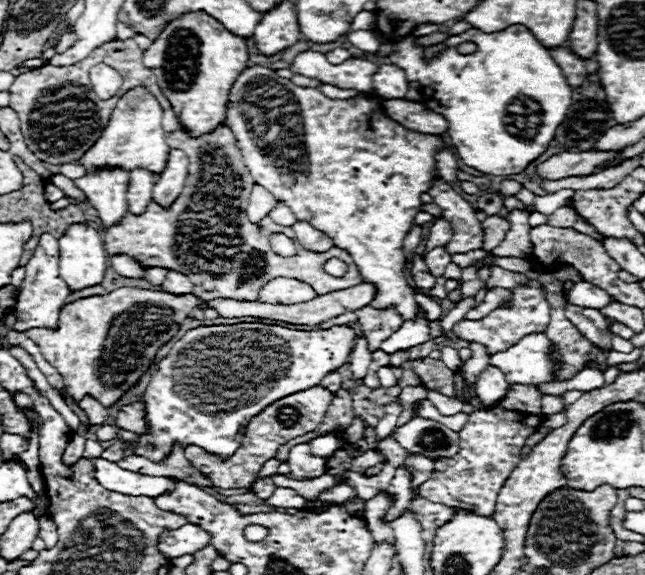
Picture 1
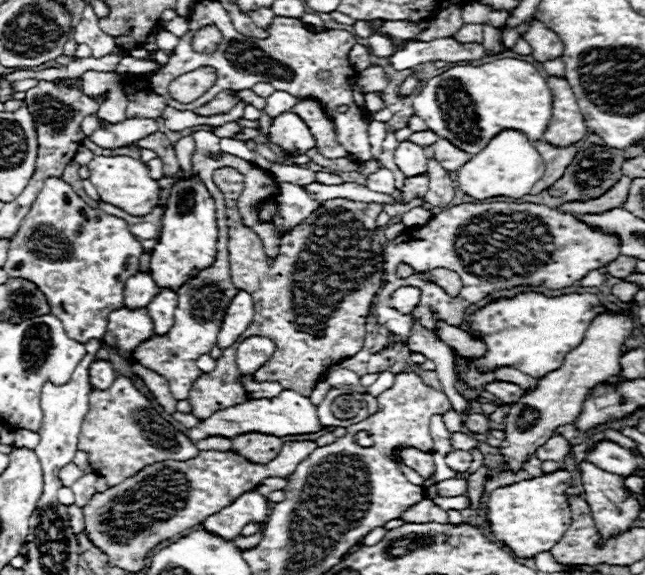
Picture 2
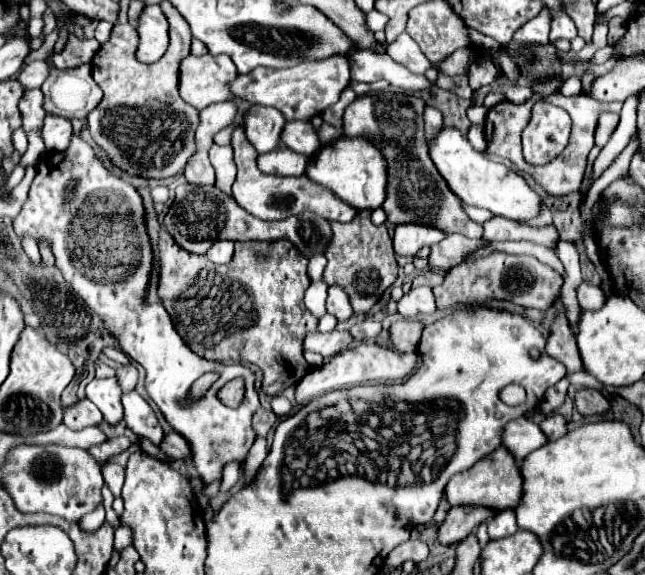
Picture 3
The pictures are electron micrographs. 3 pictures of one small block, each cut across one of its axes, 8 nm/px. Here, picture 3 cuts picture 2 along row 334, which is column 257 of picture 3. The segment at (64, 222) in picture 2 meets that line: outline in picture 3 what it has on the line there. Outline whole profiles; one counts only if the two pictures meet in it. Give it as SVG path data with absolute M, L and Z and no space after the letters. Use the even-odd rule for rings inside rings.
M330 56L324 60L310 60L302 62L292 68L270 70L270 68L256 68L250 74L240 74L232 82L232 92L248 100L252 104L274 106L278 108L286 120L310 120L316 114L322 114L328 106L336 104L340 92L350 84L350 66L348 58L344 56Z

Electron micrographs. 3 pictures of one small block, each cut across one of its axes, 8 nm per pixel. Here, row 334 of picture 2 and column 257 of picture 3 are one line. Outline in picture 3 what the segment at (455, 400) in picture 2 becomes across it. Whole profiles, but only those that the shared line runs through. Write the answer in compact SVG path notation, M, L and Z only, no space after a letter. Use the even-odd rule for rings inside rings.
M260 408L260 410L254 412L252 426L254 426L254 432L258 436L264 438L268 434L268 430L274 426L274 422L276 422L276 414L272 410L268 410L268 408Z

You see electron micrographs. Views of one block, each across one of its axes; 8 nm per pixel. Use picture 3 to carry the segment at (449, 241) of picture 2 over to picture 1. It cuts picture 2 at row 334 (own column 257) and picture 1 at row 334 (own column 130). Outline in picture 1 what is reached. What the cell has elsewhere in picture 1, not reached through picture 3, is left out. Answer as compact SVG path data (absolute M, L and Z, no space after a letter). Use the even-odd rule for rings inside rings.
M268 324L202 326L188 330L178 342L172 344L170 354L158 362L158 370L152 374L152 380L142 396L150 434L138 436L138 442L132 444L134 454L158 462L168 456L172 442L180 442L182 446L198 444L221 459L229 458L240 447L242 424L248 424L250 416L258 414L262 408L266 408L266 404L272 404L282 396L318 386L322 376L348 362L356 338L358 332L352 326L332 326L312 332Z

